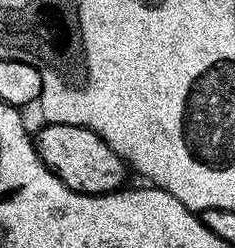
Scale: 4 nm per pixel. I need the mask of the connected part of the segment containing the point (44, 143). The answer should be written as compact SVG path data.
M68 119L62 121L44 125L37 133L35 130L34 144L44 166L75 193L103 195L125 188L124 180L130 177L130 169L122 158L86 125L72 125Z

